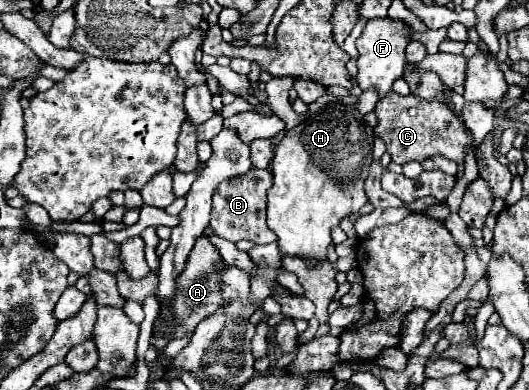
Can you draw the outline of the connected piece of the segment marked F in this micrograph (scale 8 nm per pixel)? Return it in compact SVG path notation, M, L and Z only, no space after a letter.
M370 19L360 35L360 39L356 41L358 47L358 85L362 91L366 89L374 89L378 93L378 97L386 97L392 91L392 83L402 77L406 59L404 59L404 47L410 41L408 35L402 33L406 25L400 21L392 21L392 19Z

